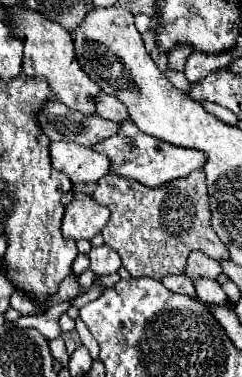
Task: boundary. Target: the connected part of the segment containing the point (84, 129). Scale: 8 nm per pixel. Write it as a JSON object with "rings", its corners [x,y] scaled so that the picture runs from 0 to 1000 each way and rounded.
{"rings":[[[194,263],[153,294],[153,326],[211,374],[310,374],[343,390],[384,390],[393,379],[483,353],[483,326],[459,326],[409,305],[351,310],[277,289],[236,263]]]}

